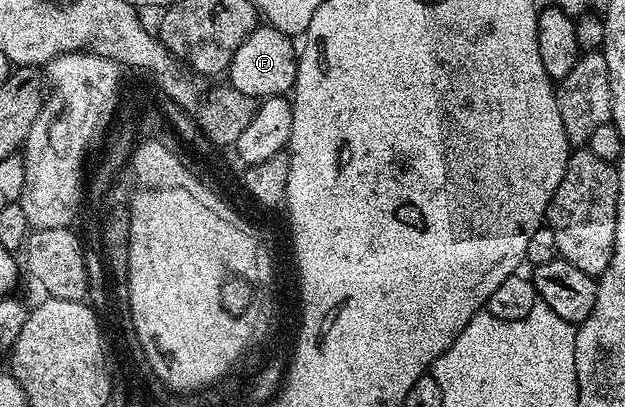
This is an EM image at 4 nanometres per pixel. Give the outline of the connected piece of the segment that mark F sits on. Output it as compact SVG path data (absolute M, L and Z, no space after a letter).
M257 25L256 30L242 40L238 52L234 52L234 60L226 71L227 81L238 92L246 92L246 96L257 100L287 95L296 85L298 46L292 42L295 41L278 28Z

